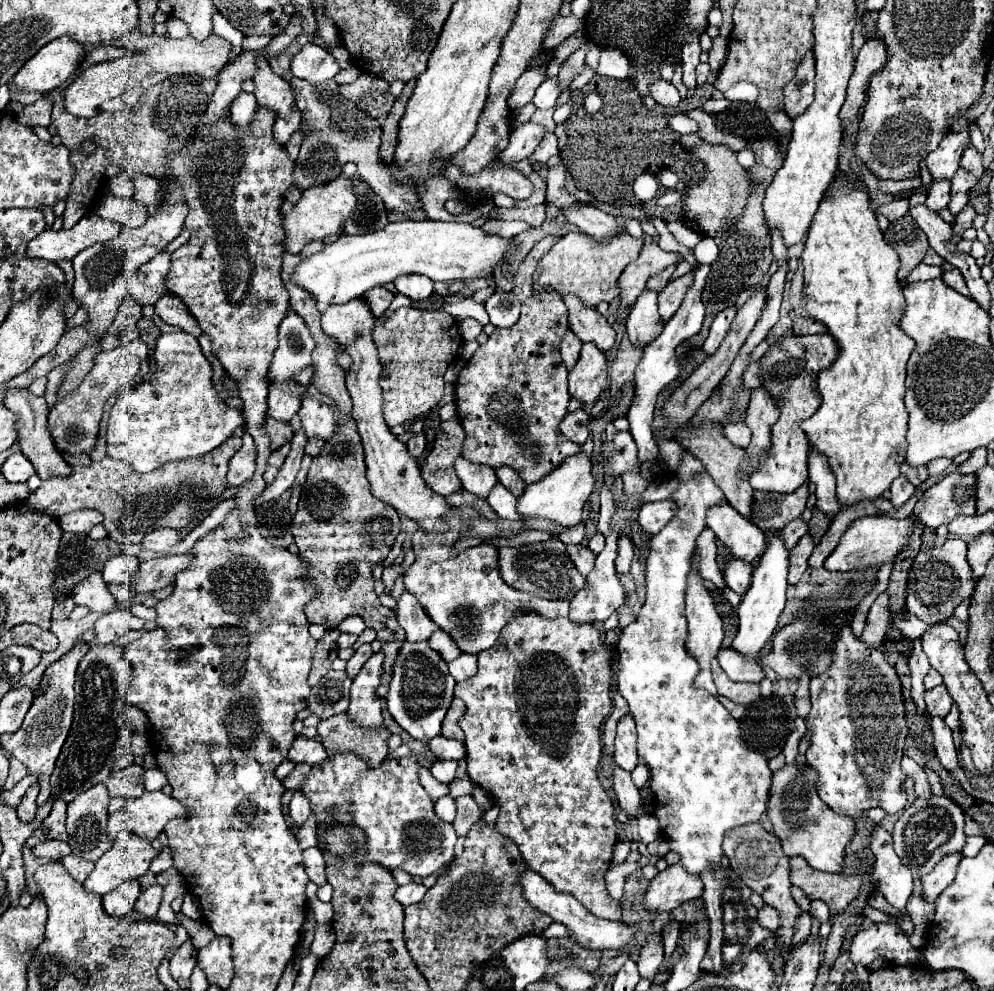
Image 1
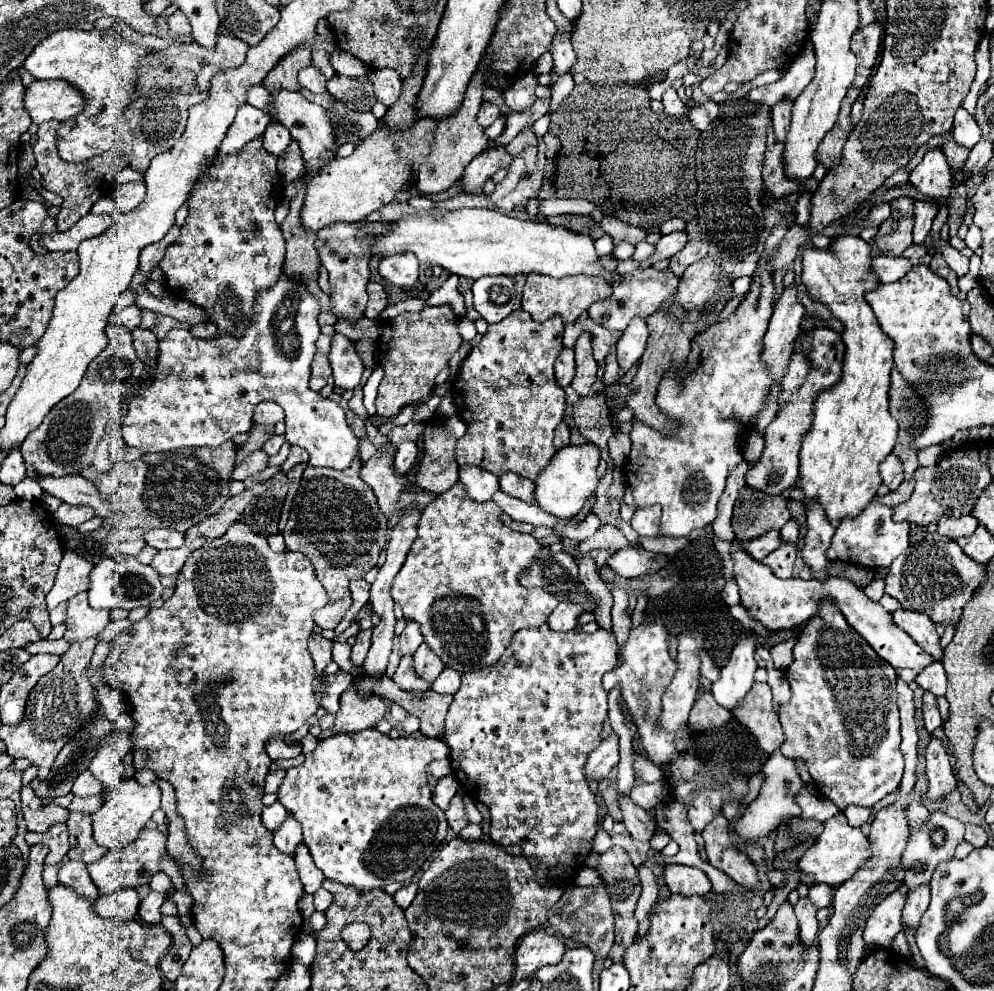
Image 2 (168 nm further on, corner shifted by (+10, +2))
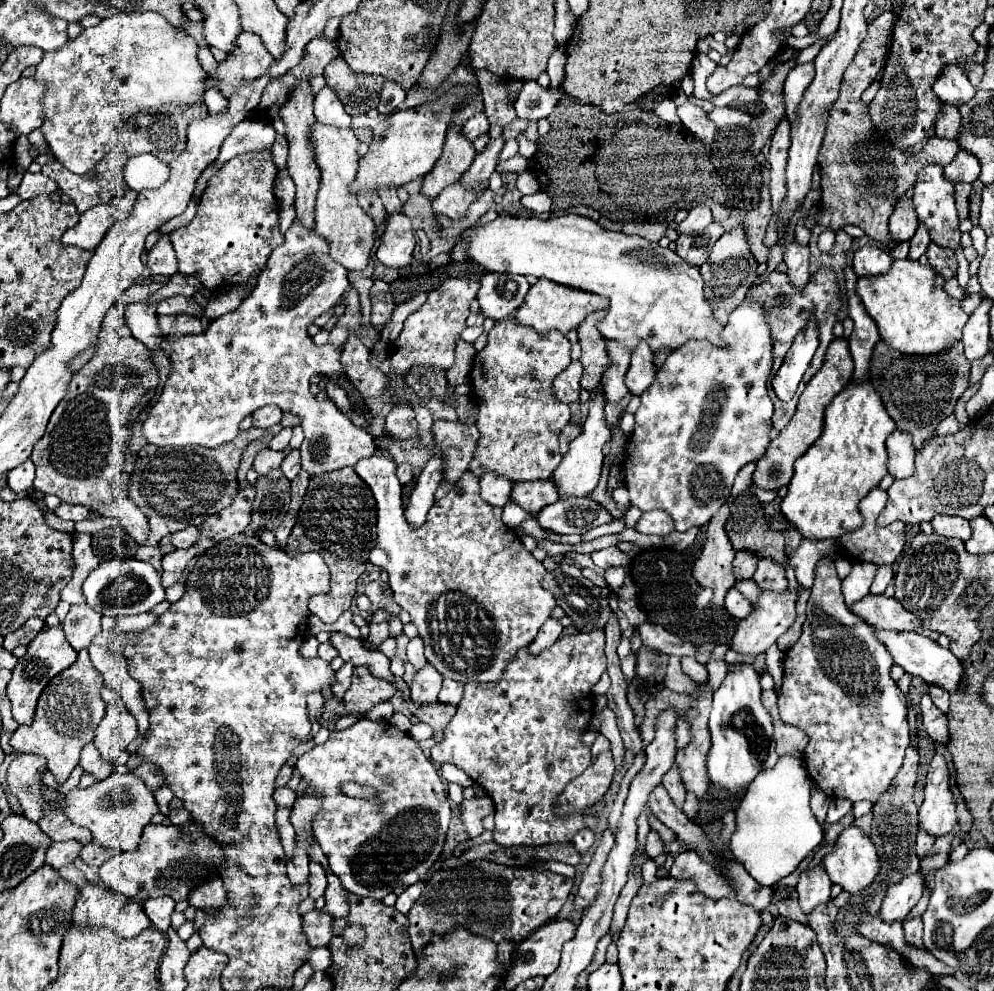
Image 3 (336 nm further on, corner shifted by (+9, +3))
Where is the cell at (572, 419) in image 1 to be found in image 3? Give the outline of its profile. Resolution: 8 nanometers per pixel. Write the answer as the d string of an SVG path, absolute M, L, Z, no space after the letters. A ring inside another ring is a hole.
M569 423L569 425L561 431L561 435L559 435L559 447L561 447L561 453L563 453L563 455L565 455L567 449L569 449L569 441L575 439L579 433L581 433L581 427L579 427L579 425L573 425L573 423Z

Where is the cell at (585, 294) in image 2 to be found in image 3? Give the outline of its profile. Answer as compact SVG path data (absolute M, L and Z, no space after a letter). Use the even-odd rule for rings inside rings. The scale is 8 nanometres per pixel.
M539 279L529 289L523 305L515 313L515 323L529 325L537 333L547 333L551 329L557 329L559 333L567 335L571 329L577 329L589 313L601 311L601 309L607 309L607 307L609 307L607 297L599 297L599 295L593 295L593 293L585 293L585 291L579 291L579 289L571 289L571 287L553 283L549 279Z

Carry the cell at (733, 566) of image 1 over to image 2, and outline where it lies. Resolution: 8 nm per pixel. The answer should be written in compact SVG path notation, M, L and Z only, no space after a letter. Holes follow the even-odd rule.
M728 580L728 582L726 582L726 586L724 586L724 590L722 590L722 600L724 600L728 606L740 602L740 594L738 594L738 584L736 584L736 580Z

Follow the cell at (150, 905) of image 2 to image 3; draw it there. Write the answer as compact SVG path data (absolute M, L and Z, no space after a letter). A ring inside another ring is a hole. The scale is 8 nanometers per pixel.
M155 897L143 901L143 911L153 921L153 927L161 933L167 933L171 927L171 913L175 909L175 901L171 897Z

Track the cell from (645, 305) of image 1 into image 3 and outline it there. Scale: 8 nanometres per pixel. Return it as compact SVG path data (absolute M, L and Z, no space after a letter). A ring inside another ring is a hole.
M641 343L631 355L631 365L625 383L633 395L641 395L645 389L653 385L655 375L657 375L657 367L653 363L653 351L649 349L647 343Z

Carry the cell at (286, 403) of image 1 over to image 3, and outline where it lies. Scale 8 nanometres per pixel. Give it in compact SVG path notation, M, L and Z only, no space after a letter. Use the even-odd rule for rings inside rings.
M267 405L267 407L253 413L253 427L267 429L279 421L281 421L281 409L277 405Z

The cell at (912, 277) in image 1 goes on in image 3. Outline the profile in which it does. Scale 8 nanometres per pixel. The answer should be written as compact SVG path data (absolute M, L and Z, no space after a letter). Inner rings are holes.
M865 245L853 255L853 271L857 275L881 275L887 273L893 259L887 251L881 251L875 245Z

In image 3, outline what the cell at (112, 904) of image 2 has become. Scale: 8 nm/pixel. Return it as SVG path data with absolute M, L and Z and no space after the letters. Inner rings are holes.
M127 901L121 911L117 913L115 921L113 921L113 929L117 931L119 937L123 939L131 939L137 937L143 929L151 927L149 917L143 913L141 905L137 901Z

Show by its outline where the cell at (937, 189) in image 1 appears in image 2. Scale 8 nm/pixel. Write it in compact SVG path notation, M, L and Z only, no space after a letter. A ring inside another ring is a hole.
M916 200L914 204L914 242L922 244L932 228L932 222L938 214L938 206L934 202Z

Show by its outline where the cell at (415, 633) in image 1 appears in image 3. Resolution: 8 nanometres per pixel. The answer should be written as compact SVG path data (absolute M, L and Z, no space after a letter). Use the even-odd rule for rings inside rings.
M415 637L415 639L409 641L409 645L407 645L407 661L415 669L423 669L423 665L427 665L427 659L423 655L423 641L421 641L421 637Z

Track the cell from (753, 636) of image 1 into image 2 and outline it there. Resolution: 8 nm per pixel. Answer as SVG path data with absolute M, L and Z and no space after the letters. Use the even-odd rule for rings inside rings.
M744 628L738 636L736 646L732 648L728 664L722 668L722 678L712 684L712 694L718 704L732 710L752 688L754 684L754 660L756 634Z

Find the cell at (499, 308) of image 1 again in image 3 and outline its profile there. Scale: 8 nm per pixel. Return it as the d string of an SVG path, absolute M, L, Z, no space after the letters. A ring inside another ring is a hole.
M487 273L481 277L477 301L485 317L495 321L507 319L523 303L529 283L523 275L513 273Z

